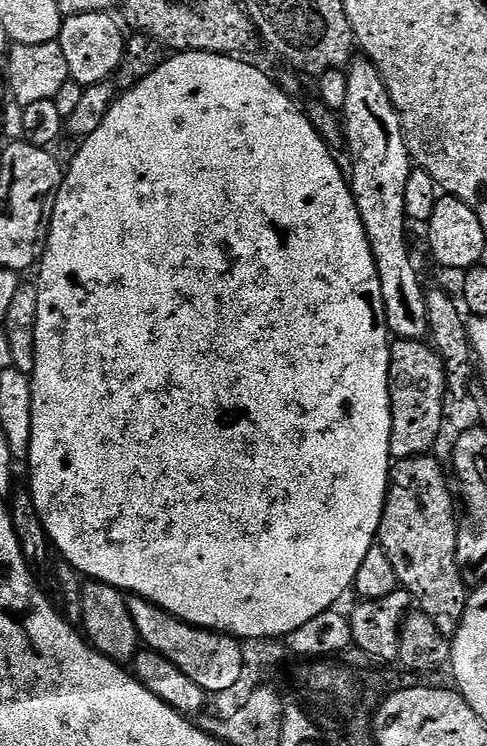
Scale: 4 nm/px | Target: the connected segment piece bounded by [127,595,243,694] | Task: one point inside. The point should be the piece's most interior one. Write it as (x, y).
(214, 660)

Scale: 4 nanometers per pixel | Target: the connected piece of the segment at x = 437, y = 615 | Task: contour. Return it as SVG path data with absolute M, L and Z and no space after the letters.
M432 454L411 456L409 460L393 463L378 544L394 566L399 587L412 596L419 611L424 612L442 634L451 638L460 628L470 588L462 578L456 557L458 527L452 496L448 493L450 480L446 472L444 477L434 457Z

